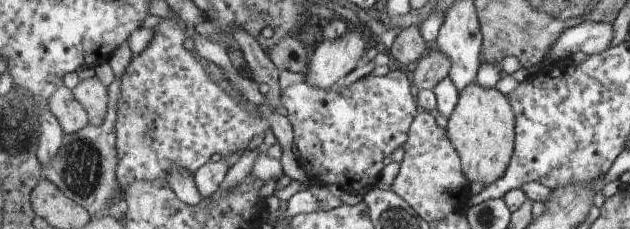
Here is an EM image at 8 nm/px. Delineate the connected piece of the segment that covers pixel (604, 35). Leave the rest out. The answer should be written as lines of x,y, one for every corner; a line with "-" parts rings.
586,21
573,26
562,34
547,52
547,59
555,59
564,54
582,52
597,55
608,49
613,38
612,24

